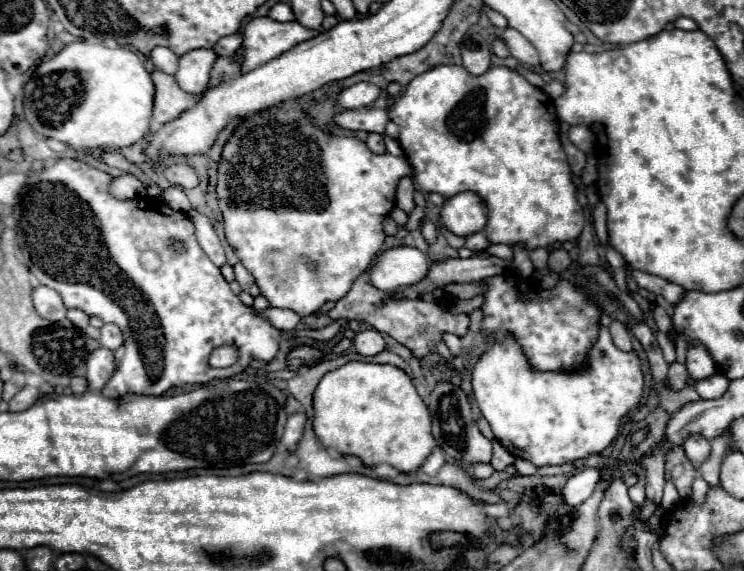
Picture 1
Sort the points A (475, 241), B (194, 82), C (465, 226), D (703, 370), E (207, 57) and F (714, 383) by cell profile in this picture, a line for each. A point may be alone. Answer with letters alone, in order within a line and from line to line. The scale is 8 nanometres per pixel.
A
B E
C
D
F

